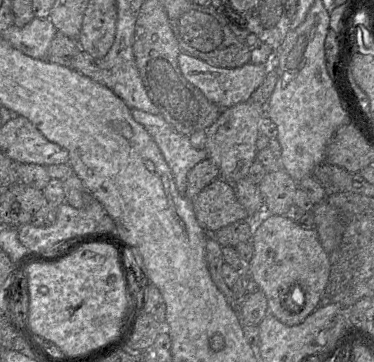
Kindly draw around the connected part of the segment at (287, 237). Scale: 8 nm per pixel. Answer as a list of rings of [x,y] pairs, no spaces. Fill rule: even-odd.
[[[263,214],[253,223],[254,254],[247,264],[247,271],[252,275],[258,288],[265,294],[268,313],[287,326],[298,325],[320,306],[321,296],[330,274],[329,254],[323,249],[315,229],[304,229],[285,215]],[[303,293],[306,308],[301,313],[293,313],[288,308],[285,309],[285,299],[289,294],[290,301],[295,302],[299,297],[303,300]]]

